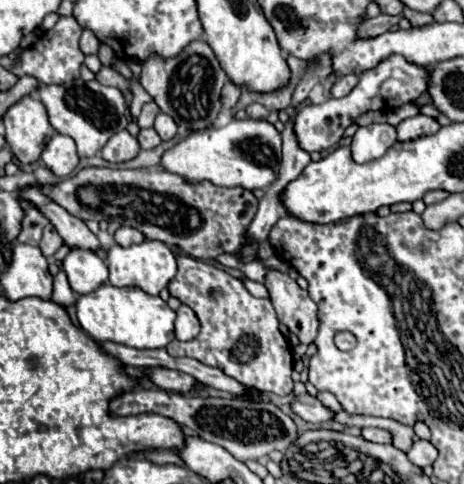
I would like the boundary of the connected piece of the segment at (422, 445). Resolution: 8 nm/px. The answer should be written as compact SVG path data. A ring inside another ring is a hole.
M414 441L414 447L408 451L408 459L412 459L412 463L416 463L418 467L426 467L426 465L432 465L438 457L438 451L436 447L430 443L430 441Z

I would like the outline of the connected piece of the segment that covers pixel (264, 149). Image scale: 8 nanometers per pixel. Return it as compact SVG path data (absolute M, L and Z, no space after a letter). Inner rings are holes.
M232 119L226 127L190 133L186 139L170 147L160 165L164 171L180 175L186 183L210 181L218 187L266 189L278 179L282 159L282 137L278 129L266 119Z

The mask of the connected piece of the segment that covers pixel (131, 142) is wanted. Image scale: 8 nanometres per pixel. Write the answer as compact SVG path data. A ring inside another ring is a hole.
M120 131L104 145L102 157L110 163L124 163L134 159L138 153L140 153L140 145L136 137L132 137L128 131Z

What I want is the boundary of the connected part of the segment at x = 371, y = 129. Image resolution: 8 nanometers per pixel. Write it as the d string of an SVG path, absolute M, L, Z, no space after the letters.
M374 123L368 127L358 127L352 137L350 151L354 163L368 163L382 157L396 143L396 129L388 123Z

